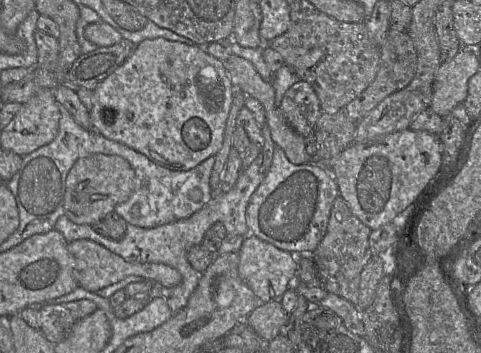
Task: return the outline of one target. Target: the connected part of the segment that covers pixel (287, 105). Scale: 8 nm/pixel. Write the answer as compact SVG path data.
M297 81L284 94L280 110L287 124L300 136L313 134L322 111L318 97L305 81Z

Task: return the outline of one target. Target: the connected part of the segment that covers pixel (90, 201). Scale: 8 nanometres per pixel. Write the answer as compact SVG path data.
M92 154L79 158L71 167L66 178L64 196L65 216L76 224L93 225L102 221L105 216L114 211L116 205L125 202L134 191L135 171L128 161L117 155Z

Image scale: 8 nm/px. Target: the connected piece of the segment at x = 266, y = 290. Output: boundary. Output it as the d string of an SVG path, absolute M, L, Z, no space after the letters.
M249 234L245 236L238 255L238 273L261 302L280 301L282 295L294 284L297 277L298 258L292 253Z

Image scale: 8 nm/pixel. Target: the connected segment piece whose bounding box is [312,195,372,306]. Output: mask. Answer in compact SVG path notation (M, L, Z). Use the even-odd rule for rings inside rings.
M339 195L333 202L326 234L312 253L318 283L328 293L336 294L355 306L358 305L361 272L372 256L370 233L371 229L352 213L348 203Z

